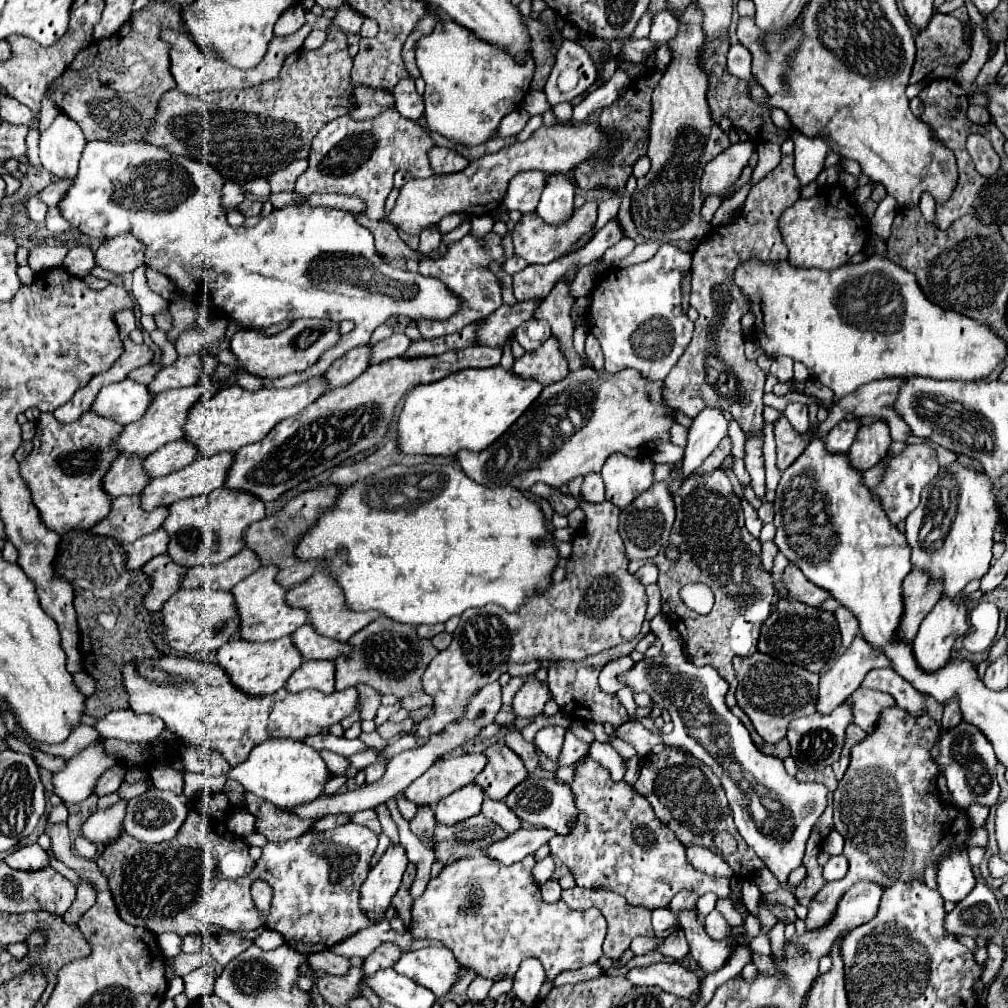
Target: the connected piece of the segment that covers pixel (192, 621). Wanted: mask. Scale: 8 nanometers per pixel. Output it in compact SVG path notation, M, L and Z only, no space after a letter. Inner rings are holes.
M181 588L173 594L163 606L163 622L165 622L165 638L173 650L195 654L201 650L217 652L229 640L233 640L241 630L241 618L235 610L235 598L231 592L221 590L205 590Z

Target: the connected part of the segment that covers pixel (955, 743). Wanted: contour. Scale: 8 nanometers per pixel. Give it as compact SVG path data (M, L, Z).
M961 720L955 728L943 730L935 744L937 756L935 756L935 766L941 768L947 776L947 786L953 796L953 802L967 810L971 804L983 804L983 806L993 806L997 804L999 798L999 784L997 784L997 756L987 740L987 736L977 728L971 726L969 722Z

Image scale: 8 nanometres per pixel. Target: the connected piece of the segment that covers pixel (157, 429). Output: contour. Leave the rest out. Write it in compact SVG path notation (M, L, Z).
M203 382L203 384L193 384L193 386L185 386L185 388L171 388L171 390L165 390L165 392L159 392L147 414L137 420L137 422L131 422L123 428L123 432L119 434L117 438L117 448L119 452L125 452L125 454L137 454L137 456L149 456L151 452L155 452L157 448L165 446L167 442L173 442L175 438L181 438L183 434L183 426L189 418L189 410L195 406L195 402L201 398L201 396L213 396L217 390L221 390L221 386L217 382Z

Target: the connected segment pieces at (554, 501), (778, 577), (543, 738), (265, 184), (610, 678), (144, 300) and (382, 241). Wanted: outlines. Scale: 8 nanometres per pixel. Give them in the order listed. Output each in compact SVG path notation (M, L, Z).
M539 482L539 484L535 484L531 488L531 492L537 494L537 496L547 498L551 502L553 510L559 512L559 514L563 514L563 516L567 516L569 512L573 512L577 508L577 500L575 500L573 494L563 494L561 490L555 490L553 486L547 486L547 484Z
M779 552L779 554L777 554L777 556L774 560L774 566L771 571L773 580L775 582L774 583L775 588L778 590L779 593L781 593L783 595L784 598L787 598L787 592L784 589L784 585L782 582L782 574L783 574L785 567L789 563L790 562L787 560L787 558L785 558L785 556L783 554L781 554L781 552Z
M561 726L541 728L535 736L535 744L545 756L549 756L551 760L557 760L562 750L562 733L565 733L565 728Z
M267 178L253 179L245 185L246 191L259 197L268 197L271 194L271 189Z
M630 656L621 657L605 665L598 676L600 688L606 693L616 693L624 688L624 684L617 680L617 676L631 669L633 665L634 661Z
M139 266L133 270L133 296L139 302L139 308L143 314L157 314L163 308L167 308L167 300L163 300L161 296L157 296L145 282L145 266Z
M355 214L355 218L357 218L361 224L367 224L367 226L369 226L369 230L371 230L373 236L375 236L375 246L377 246L377 252L379 252L379 254L385 254L385 256L391 256L391 258L403 256L405 259L421 259L418 251L411 250L411 248L399 238L399 234L397 234L397 230L395 230L393 224L387 224L385 220L373 222L373 220L369 220L365 214Z

